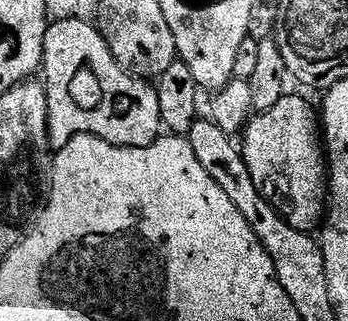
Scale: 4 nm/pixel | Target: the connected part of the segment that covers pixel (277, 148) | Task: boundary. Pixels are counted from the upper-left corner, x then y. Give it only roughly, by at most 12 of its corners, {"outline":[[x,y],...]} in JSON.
{"outline":[[305,99],[256,113],[241,138],[260,197],[296,228],[325,194]]}

